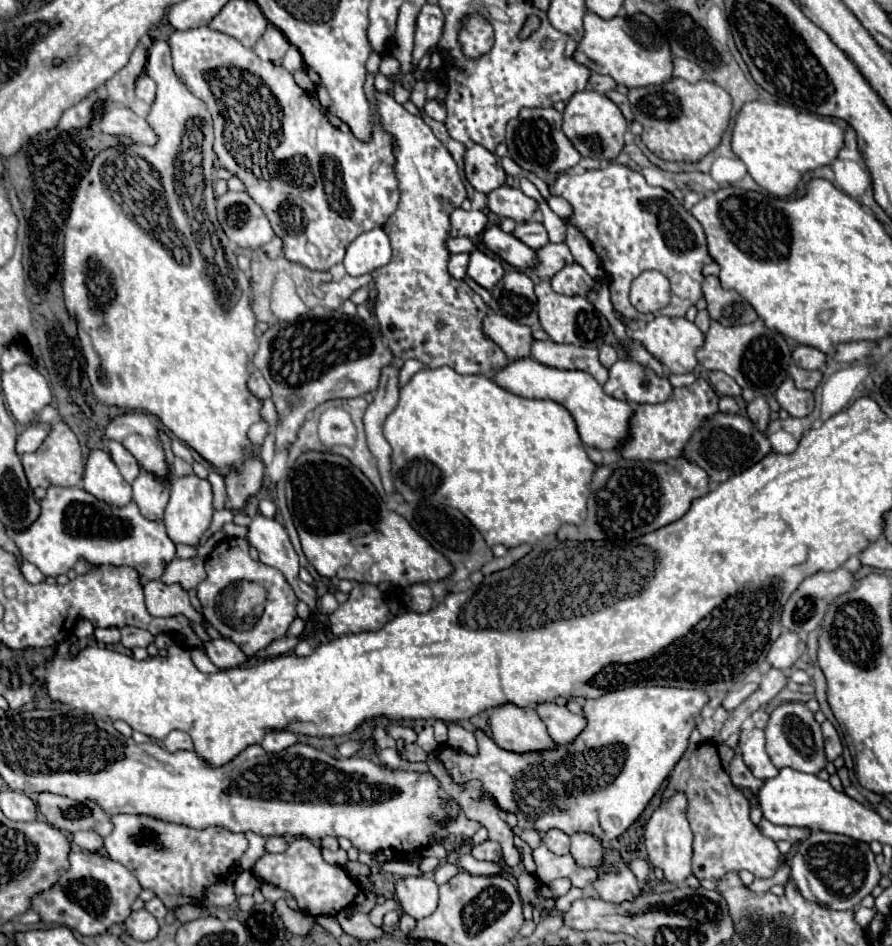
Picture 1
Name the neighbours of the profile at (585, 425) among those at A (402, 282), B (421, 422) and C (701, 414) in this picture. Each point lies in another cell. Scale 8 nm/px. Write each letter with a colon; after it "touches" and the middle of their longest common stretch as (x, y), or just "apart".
A: touches (500, 369)
B: touches (544, 399)
C: touches (629, 430)

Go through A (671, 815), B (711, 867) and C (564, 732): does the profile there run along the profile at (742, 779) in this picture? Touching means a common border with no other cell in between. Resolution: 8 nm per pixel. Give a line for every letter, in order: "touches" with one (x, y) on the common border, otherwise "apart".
A: apart
B: touches (729, 776)
C: apart

